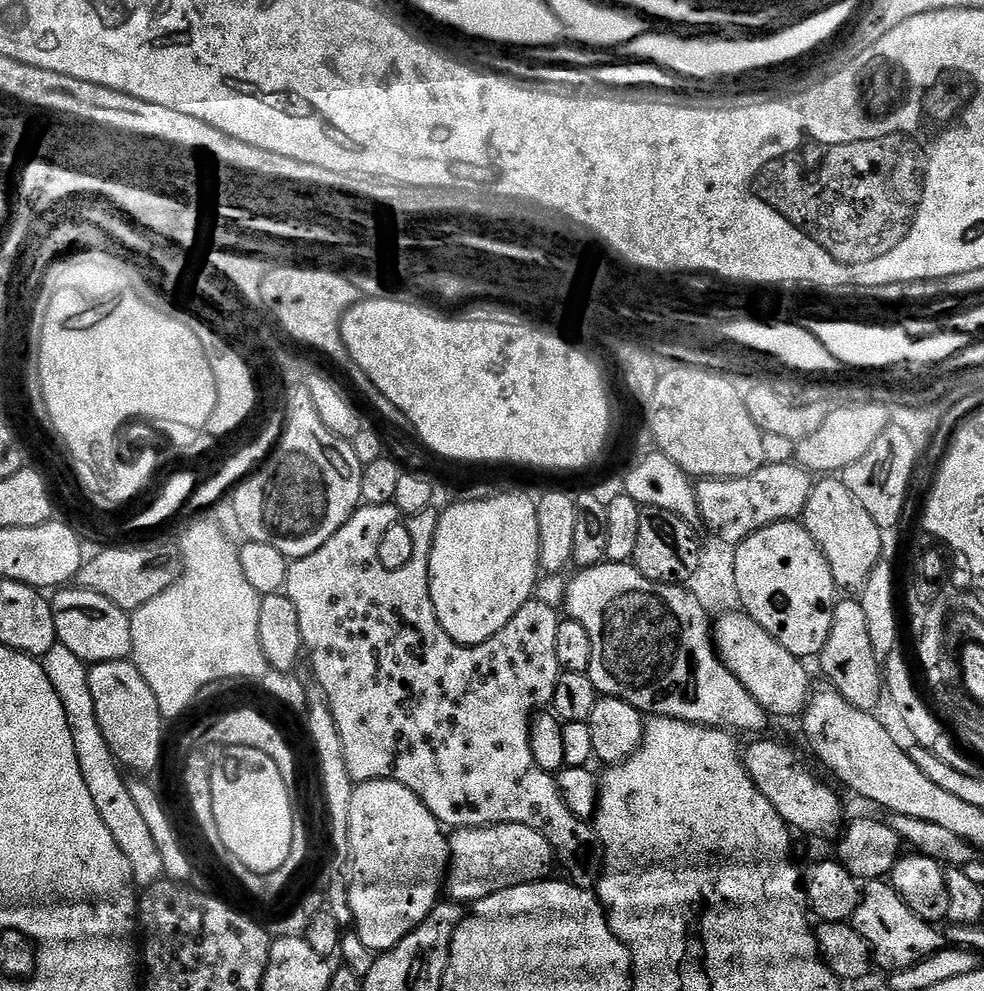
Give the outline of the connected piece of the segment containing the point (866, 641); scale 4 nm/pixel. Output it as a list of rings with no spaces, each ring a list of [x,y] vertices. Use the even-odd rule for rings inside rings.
[[[837,599],[834,622],[830,626],[830,638],[826,638],[826,646],[820,651],[818,663],[820,663],[821,670],[824,671],[825,678],[828,679],[825,681],[835,688],[838,694],[842,694],[842,698],[846,698],[846,702],[850,702],[850,706],[858,706],[858,710],[863,712],[875,713],[885,695],[886,681],[882,675],[882,666],[876,661],[874,646],[870,646],[870,633],[866,627],[866,613],[862,611],[859,599]]]

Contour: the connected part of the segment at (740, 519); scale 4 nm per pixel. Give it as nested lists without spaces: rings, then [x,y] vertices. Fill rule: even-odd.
[[[770,464],[738,478],[700,478],[695,481],[698,510],[703,527],[708,527],[715,539],[740,544],[750,534],[783,520],[803,517],[804,507],[812,493],[813,473],[799,464]]]

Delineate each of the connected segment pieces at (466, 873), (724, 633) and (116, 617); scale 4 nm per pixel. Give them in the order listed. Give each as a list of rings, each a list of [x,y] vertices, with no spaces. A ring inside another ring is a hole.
[[[491,824],[488,828],[458,828],[448,846],[446,892],[451,899],[471,906],[510,886],[532,884],[553,875],[554,853],[538,830],[521,824]]]
[[[735,610],[720,614],[713,623],[713,643],[726,667],[771,717],[799,717],[803,713],[812,693],[805,663],[790,654],[747,613]]]
[[[65,586],[53,591],[50,599],[57,641],[66,646],[66,650],[78,654],[85,664],[91,666],[131,657],[132,622],[129,613],[114,606],[114,602],[79,586]]]

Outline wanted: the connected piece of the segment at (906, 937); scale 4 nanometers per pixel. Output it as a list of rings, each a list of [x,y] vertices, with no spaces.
[[[884,880],[871,881],[863,889],[860,905],[850,923],[871,946],[873,961],[879,967],[881,964],[888,974],[898,971],[899,968],[914,966],[919,960],[940,951],[942,947],[941,933],[940,936],[936,933],[937,925],[914,914],[914,910],[910,910],[910,906],[906,906],[904,899],[893,890],[891,883]]]

